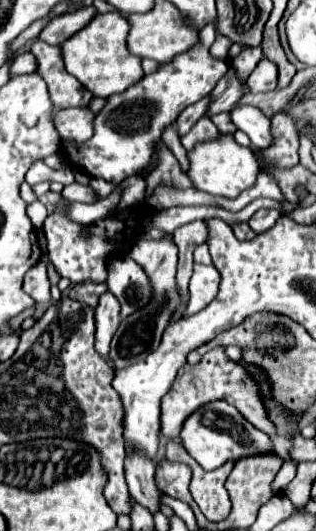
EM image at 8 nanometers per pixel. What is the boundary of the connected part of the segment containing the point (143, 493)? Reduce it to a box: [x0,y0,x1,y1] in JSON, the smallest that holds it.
[125,455,161,513]

